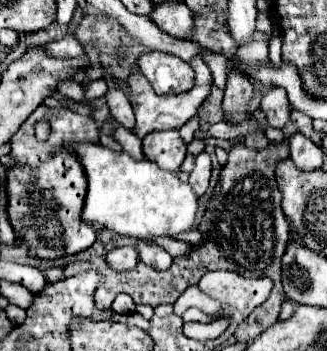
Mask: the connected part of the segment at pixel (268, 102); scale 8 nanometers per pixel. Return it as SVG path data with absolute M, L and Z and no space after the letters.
M279 87L267 91L261 99L261 111L265 113L267 121L271 127L283 129L285 123L289 121L289 101L287 101L287 93Z

